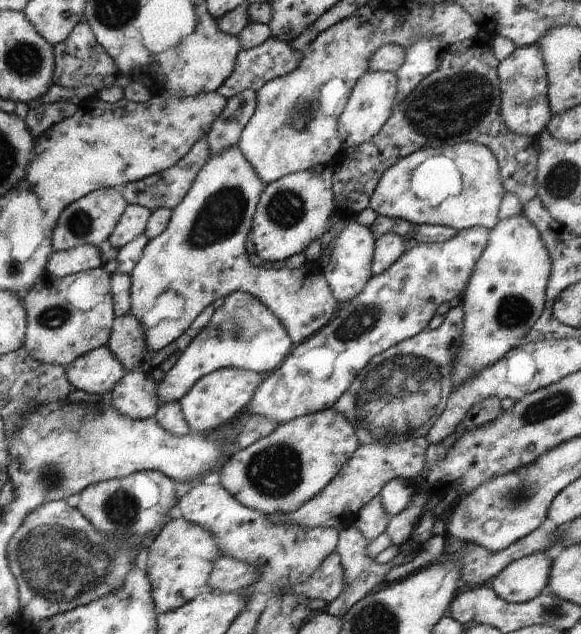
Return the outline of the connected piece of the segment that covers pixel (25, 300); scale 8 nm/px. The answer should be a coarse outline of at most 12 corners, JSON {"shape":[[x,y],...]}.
{"shape":[[45,275],[21,298],[23,349],[66,368],[107,346],[115,312],[106,289],[90,311],[64,303],[64,281]]}

